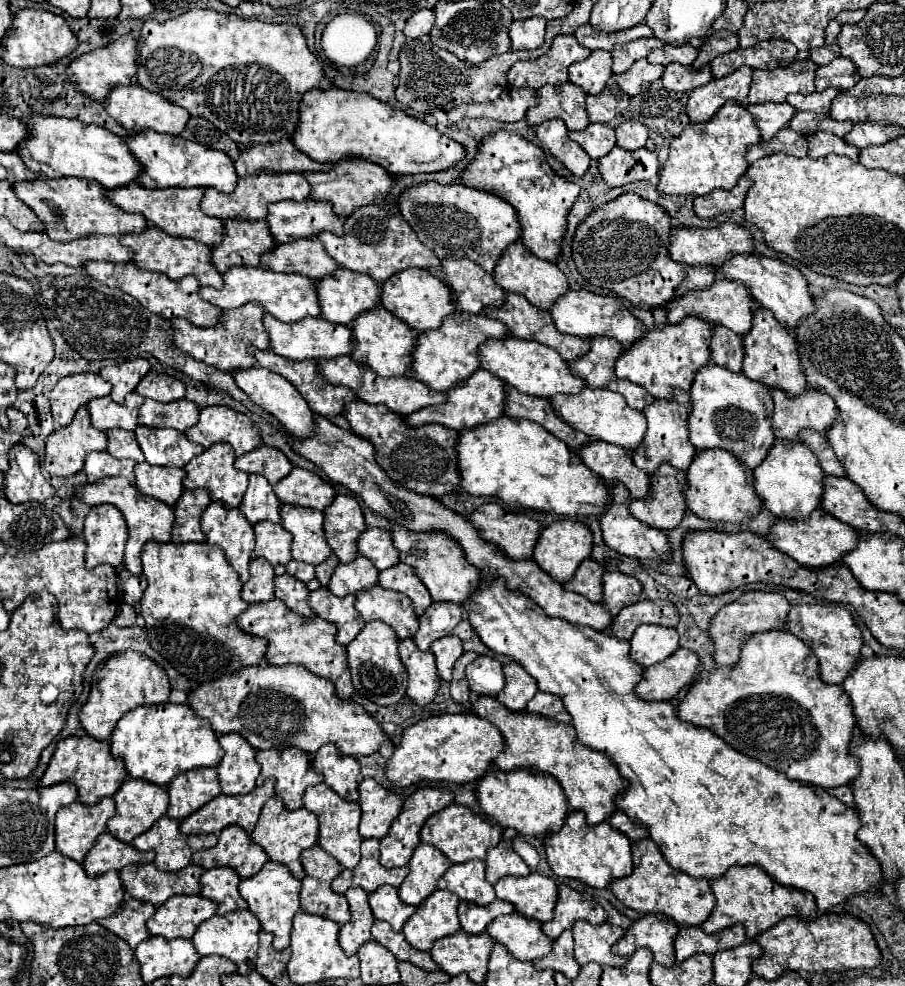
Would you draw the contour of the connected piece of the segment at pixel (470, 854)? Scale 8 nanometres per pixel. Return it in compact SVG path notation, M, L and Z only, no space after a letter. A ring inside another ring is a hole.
M451 803L449 807L441 809L439 813L431 815L423 829L421 829L421 841L437 847L451 863L465 863L471 859L485 859L487 851L493 849L501 841L503 829L499 825L487 823L481 815L473 813L469 807Z

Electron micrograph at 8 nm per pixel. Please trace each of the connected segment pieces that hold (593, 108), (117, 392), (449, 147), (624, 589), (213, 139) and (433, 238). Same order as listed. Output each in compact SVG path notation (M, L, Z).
M617 87L603 89L599 95L587 95L587 115L589 115L589 121L591 121L591 123L609 123L609 121L613 121L627 105L629 105L629 95L623 93L623 91L617 89Z
M133 359L133 361L125 361L121 365L113 365L113 367L103 367L101 369L101 377L107 379L113 385L111 391L111 399L115 403L125 401L125 397L129 393L135 391L135 387L139 385L139 381L151 371L151 365L147 359Z
M335 85L329 89L309 89L305 93L299 105L299 123L291 141L313 161L335 163L345 157L361 157L381 165L395 177L441 171L465 155L463 145L439 133L425 121L367 93L345 91Z
M605 573L603 575L603 601L601 605L615 617L625 605L641 601L641 583L625 573Z
M191 117L185 125L185 129L181 131L181 137L183 139L189 139L189 141L195 141L203 147L209 147L209 149L217 149L217 151L223 151L227 153L231 159L237 159L237 153L241 153L239 145L235 141L231 141L225 133L221 133L209 119L205 117Z
M425 181L405 189L397 207L403 219L413 227L417 237L427 245L439 259L443 257L467 257L481 265L487 273L493 271L499 255L505 247L519 239L515 209L493 193L477 191L461 183L441 185L437 181Z

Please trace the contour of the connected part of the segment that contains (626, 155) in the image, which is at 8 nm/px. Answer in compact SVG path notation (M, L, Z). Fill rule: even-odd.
M615 147L609 151L609 155L601 157L601 161L597 163L601 177L609 187L621 187L641 179L657 181L659 173L659 159L653 151L647 149L627 151Z

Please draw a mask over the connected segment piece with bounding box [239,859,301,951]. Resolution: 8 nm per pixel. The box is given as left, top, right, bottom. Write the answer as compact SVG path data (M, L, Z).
M267 861L263 865L263 869L249 877L249 879L241 879L239 883L239 893L241 897L247 901L249 911L259 919L261 927L269 933L273 933L273 947L277 951L289 947L289 933L291 933L291 921L295 917L295 913L301 911L299 907L299 891L301 891L301 881L297 881L289 869L277 861Z

